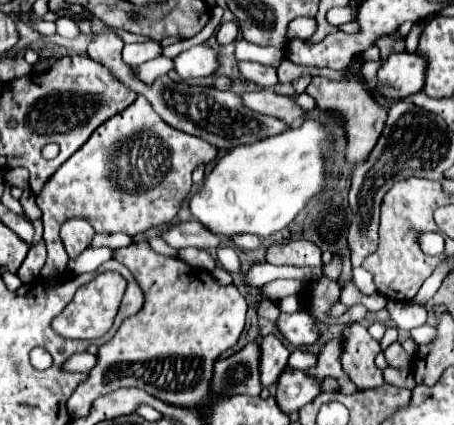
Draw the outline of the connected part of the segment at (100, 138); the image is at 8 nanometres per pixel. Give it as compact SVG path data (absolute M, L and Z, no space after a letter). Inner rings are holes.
M138 96L128 110L122 110L120 114L112 116L108 122L100 124L88 142L68 160L60 170L56 170L54 178L50 178L44 184L42 196L36 198L40 210L42 210L42 222L44 222L44 242L48 250L48 258L42 270L42 276L60 276L66 270L68 254L60 242L60 226L68 218L88 218L94 220L96 232L124 232L124 234L138 234L144 232L150 226L166 224L170 222L178 210L184 198L188 196L192 188L192 170L198 164L208 164L214 160L218 150L204 142L202 138L184 134L180 130L174 130L164 120L160 120L146 98Z

